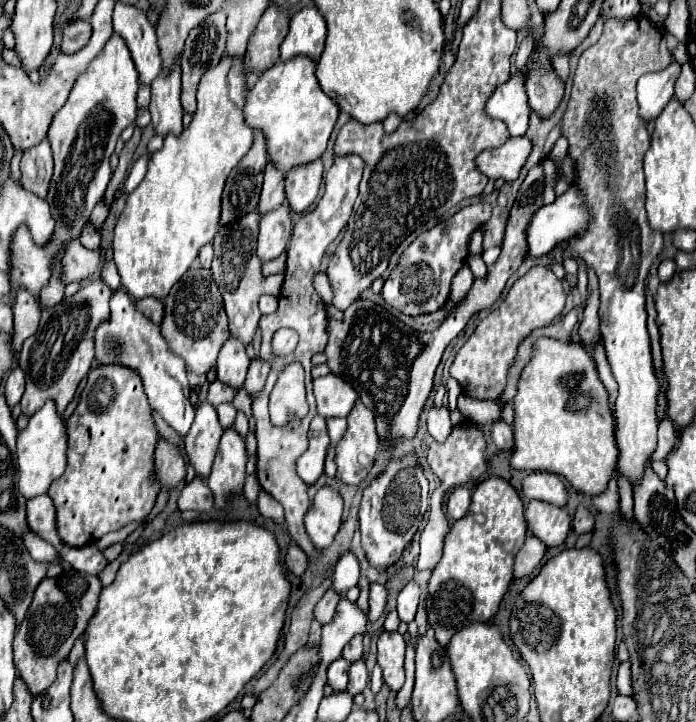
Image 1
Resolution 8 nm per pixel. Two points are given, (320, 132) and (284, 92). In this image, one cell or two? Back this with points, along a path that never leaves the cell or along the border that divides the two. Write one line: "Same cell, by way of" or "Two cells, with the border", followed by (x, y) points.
Same cell, by way of (300, 125)

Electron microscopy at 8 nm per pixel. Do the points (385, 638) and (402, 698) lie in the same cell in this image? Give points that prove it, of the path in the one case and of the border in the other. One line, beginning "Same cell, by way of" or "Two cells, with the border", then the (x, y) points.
Two cells, with the border (396, 693), (400, 691), (400, 688), (402, 688), (405, 682), (404, 664), (407, 644)

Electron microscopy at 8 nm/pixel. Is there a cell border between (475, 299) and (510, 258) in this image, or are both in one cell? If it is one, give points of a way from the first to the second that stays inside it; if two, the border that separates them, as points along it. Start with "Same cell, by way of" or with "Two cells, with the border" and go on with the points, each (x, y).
Same cell, by way of (492, 280)

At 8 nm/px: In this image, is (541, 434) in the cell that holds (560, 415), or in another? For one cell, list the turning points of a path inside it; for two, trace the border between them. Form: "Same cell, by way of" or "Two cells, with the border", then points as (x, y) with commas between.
Same cell, by way of (552, 424)

